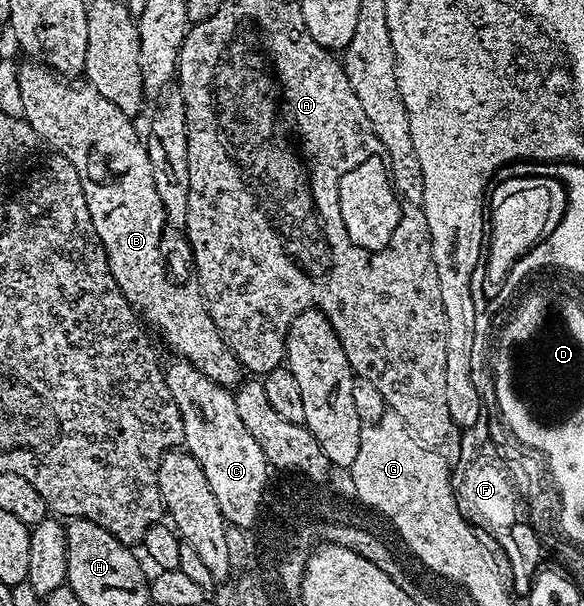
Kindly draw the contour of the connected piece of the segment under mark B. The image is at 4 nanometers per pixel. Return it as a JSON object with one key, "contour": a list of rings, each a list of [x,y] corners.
{"contour":[[[23,62],[18,65],[19,73],[17,74],[17,87],[21,92],[21,110],[23,111],[22,119],[34,130],[36,137],[40,141],[44,140],[48,144],[52,153],[69,158],[69,162],[73,162],[73,166],[77,170],[77,178],[81,178],[81,190],[85,190],[85,202],[89,206],[89,218],[93,222],[93,230],[97,234],[97,238],[101,242],[101,246],[107,255],[109,262],[109,270],[113,274],[113,278],[117,282],[117,286],[121,290],[123,297],[131,304],[136,313],[141,317],[142,323],[148,329],[155,328],[155,332],[175,351],[174,355],[181,360],[187,360],[201,374],[205,374],[213,382],[217,382],[222,388],[234,389],[236,385],[244,379],[245,369],[239,363],[238,358],[233,354],[233,350],[229,350],[229,346],[225,342],[225,338],[221,338],[221,334],[217,330],[217,326],[213,326],[213,318],[209,318],[207,307],[203,301],[203,293],[199,291],[198,283],[191,284],[174,284],[171,276],[167,273],[167,264],[163,261],[163,248],[165,249],[165,229],[168,227],[167,215],[161,206],[161,198],[157,195],[157,186],[153,186],[153,166],[149,166],[149,154],[147,153],[147,145],[144,137],[139,136],[139,132],[134,128],[132,117],[126,116],[121,110],[117,110],[117,106],[113,106],[113,102],[109,102],[109,98],[105,98],[98,92],[92,84],[86,82],[72,82],[70,79],[64,78],[51,71],[46,64],[38,62]]]}

